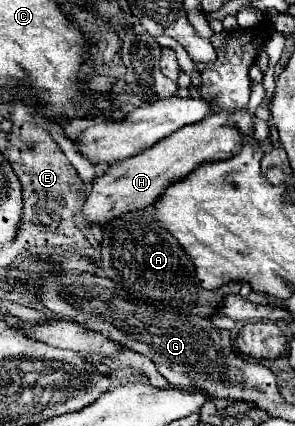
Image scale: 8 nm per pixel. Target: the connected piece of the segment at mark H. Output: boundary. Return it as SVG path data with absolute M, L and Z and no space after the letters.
M240 110L236 114L212 114L206 116L206 120L200 120L196 124L188 124L174 134L166 136L158 144L146 148L144 152L126 158L118 164L112 164L108 172L92 182L92 188L88 192L84 214L90 222L106 224L116 216L122 216L132 210L146 208L158 200L158 196L174 182L188 176L192 170L200 168L208 162L220 162L226 158L232 158L242 148L240 132L250 134L252 132L252 116L246 110Z

